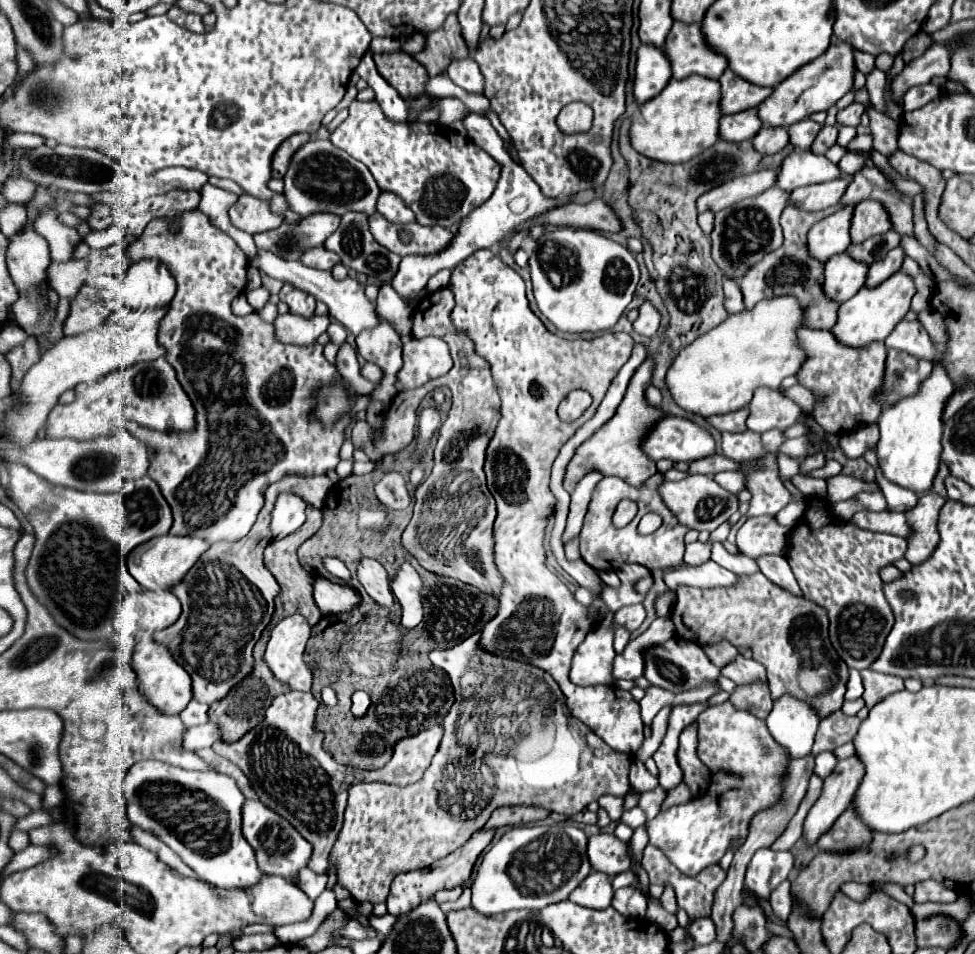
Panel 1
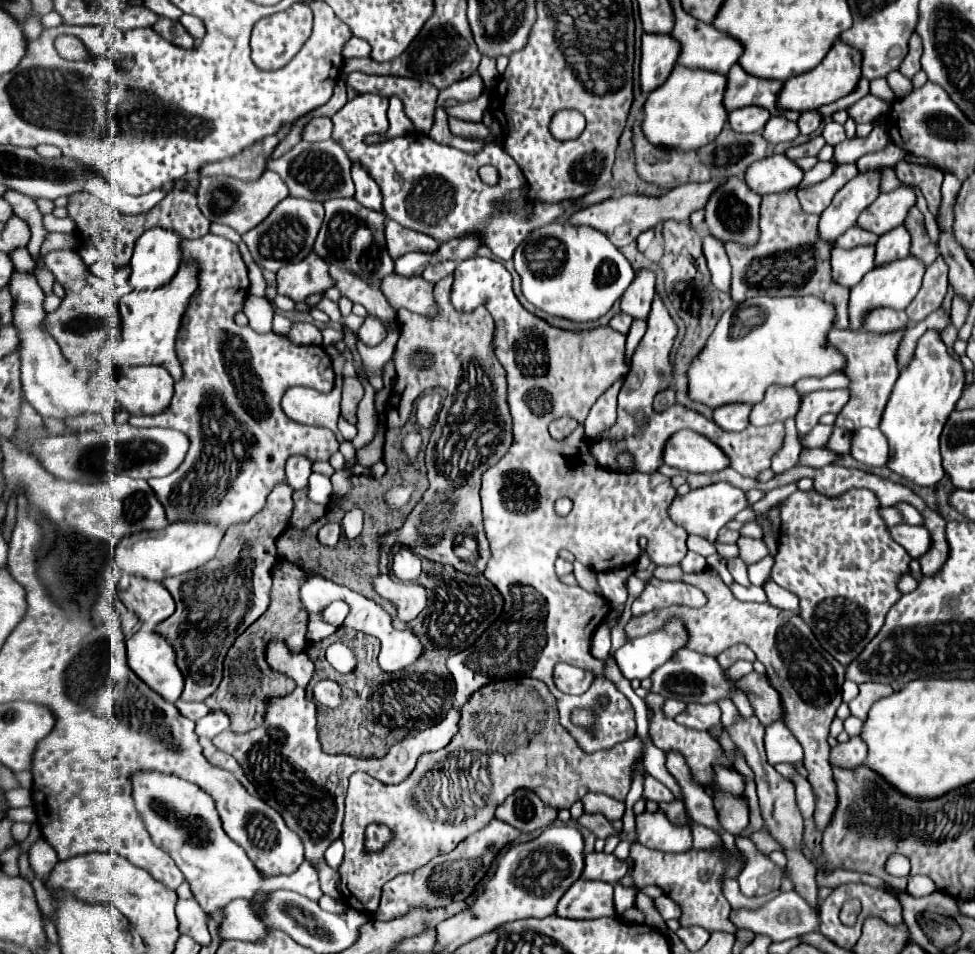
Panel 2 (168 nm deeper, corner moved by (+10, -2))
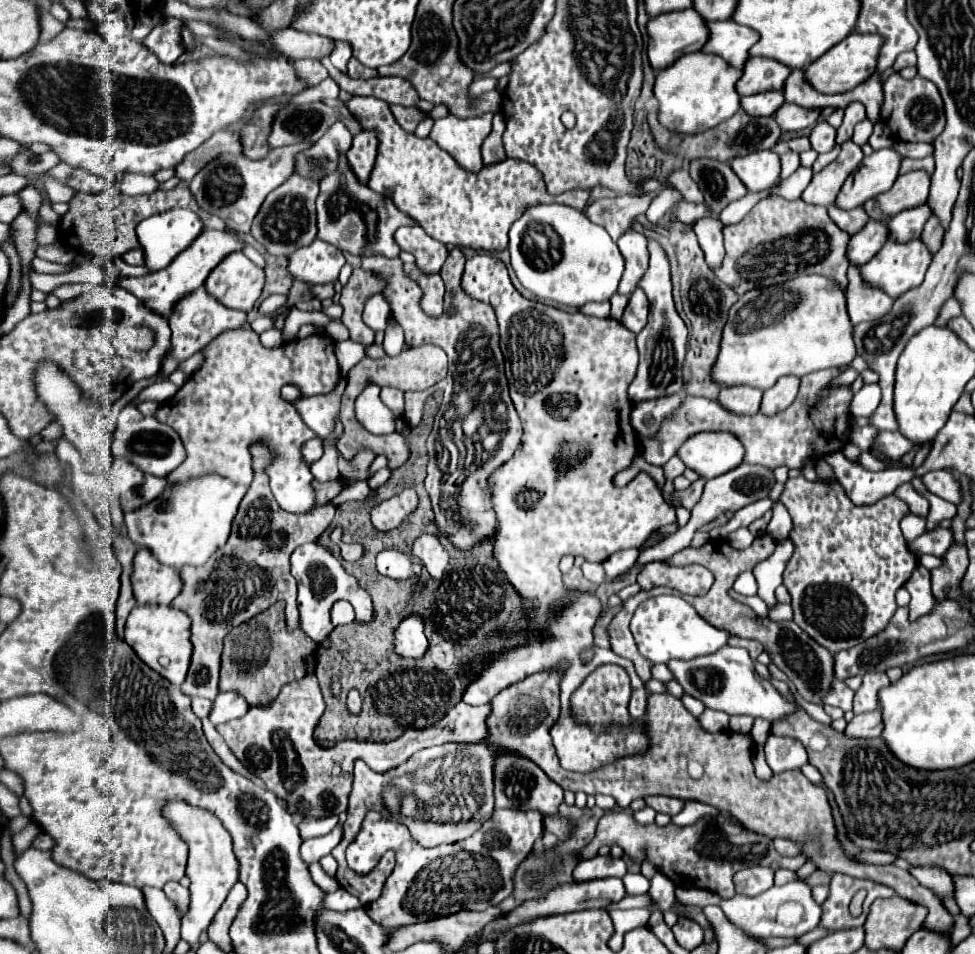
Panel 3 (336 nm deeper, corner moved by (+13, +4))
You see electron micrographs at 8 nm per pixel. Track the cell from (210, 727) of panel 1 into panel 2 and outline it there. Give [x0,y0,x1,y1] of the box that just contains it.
[195,711,229,739]

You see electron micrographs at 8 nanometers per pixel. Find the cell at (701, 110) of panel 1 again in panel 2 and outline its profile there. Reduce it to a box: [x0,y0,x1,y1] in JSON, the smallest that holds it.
[641,67,727,151]

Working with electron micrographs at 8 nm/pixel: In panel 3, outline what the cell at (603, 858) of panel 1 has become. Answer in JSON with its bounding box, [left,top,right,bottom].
[572,855,626,881]

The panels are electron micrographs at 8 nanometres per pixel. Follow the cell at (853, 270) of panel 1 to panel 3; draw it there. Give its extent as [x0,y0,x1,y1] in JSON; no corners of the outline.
[848,219,890,267]

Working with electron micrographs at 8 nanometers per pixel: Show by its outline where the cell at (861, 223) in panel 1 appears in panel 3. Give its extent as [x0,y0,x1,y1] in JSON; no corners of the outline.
[864,171,930,221]

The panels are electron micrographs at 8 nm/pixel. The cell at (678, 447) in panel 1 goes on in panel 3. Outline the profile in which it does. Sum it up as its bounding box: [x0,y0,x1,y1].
[678,433,744,479]

